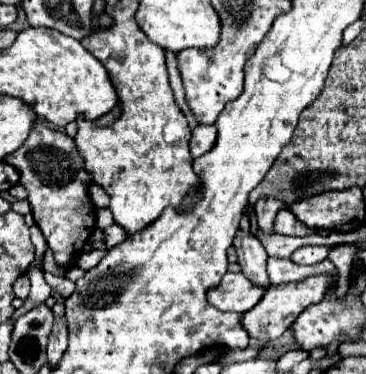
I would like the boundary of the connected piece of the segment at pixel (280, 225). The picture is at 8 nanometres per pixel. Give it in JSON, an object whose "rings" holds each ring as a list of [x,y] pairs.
{"rings":[[[281,209],[277,213],[275,219],[275,233],[279,235],[295,235],[295,237],[303,237],[303,235],[311,235],[315,233],[311,227],[303,225],[289,209]]]}

